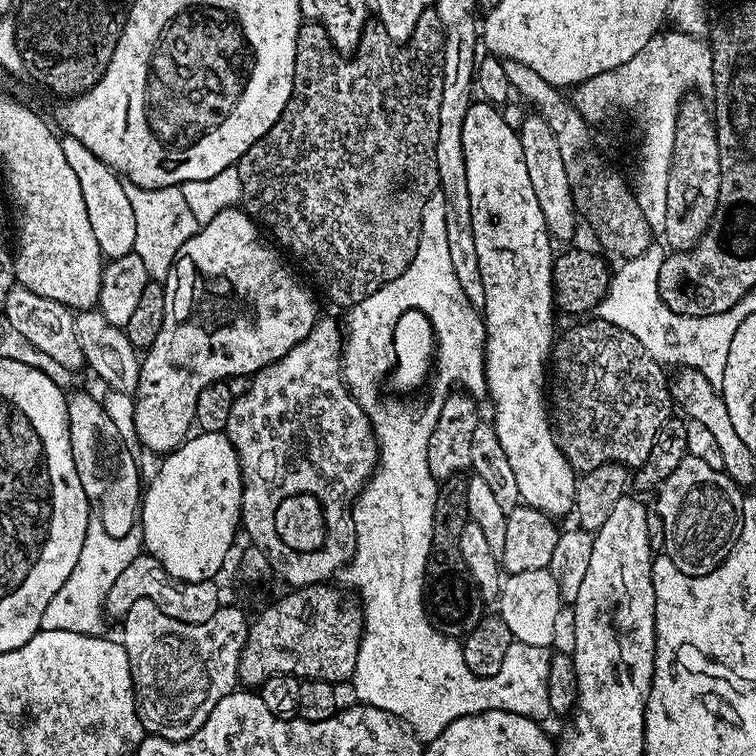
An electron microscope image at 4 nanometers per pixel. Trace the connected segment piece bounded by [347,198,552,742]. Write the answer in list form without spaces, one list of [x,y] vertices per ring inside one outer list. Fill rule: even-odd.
[[[436,198],[431,201],[428,211],[422,214],[422,226],[420,227],[420,241],[418,242],[418,250],[414,254],[414,258],[410,262],[410,266],[402,273],[398,278],[394,278],[390,282],[386,282],[380,289],[374,294],[370,294],[370,298],[366,298],[361,304],[356,304],[352,307],[354,314],[352,316],[352,342],[351,349],[348,351],[347,365],[349,367],[350,378],[354,379],[354,386],[356,393],[362,396],[364,408],[371,410],[375,416],[379,417],[379,423],[384,427],[385,436],[383,437],[383,445],[380,448],[380,452],[384,455],[384,469],[380,472],[380,476],[377,476],[376,482],[372,484],[372,488],[369,489],[368,496],[364,496],[364,500],[360,500],[360,508],[356,508],[356,524],[360,528],[360,545],[354,549],[353,558],[350,560],[350,568],[352,564],[352,580],[356,583],[356,588],[360,591],[360,598],[364,602],[364,616],[362,612],[362,635],[360,638],[360,649],[358,650],[358,658],[356,659],[356,665],[352,671],[350,677],[350,685],[356,691],[356,696],[361,705],[369,708],[377,708],[383,712],[389,712],[391,716],[395,716],[401,724],[412,729],[412,733],[416,735],[422,742],[427,742],[438,738],[438,734],[442,734],[442,730],[446,730],[446,726],[450,726],[450,722],[454,722],[458,718],[463,716],[474,716],[477,712],[489,712],[490,710],[506,710],[507,712],[513,712],[514,714],[522,714],[528,716],[532,720],[537,722],[544,722],[547,716],[550,716],[552,707],[548,701],[548,665],[543,655],[534,654],[534,649],[528,644],[522,644],[514,642],[510,646],[510,650],[506,650],[506,658],[502,662],[502,670],[498,674],[493,676],[474,676],[470,669],[466,666],[466,658],[464,657],[463,643],[457,637],[447,636],[446,633],[438,631],[433,626],[431,620],[428,619],[428,609],[424,603],[424,577],[428,570],[428,555],[430,554],[430,542],[432,541],[432,515],[434,514],[434,506],[436,505],[436,490],[438,487],[438,481],[435,476],[432,475],[430,466],[416,466],[416,412],[410,412],[410,404],[414,400],[410,400],[410,394],[414,392],[414,386],[408,386],[412,384],[408,380],[408,366],[410,362],[414,360],[416,362],[416,378],[420,378],[420,382],[424,382],[424,388],[426,390],[438,390],[438,398],[444,398],[449,395],[452,383],[456,379],[464,380],[471,374],[472,360],[468,357],[468,352],[464,348],[460,348],[455,352],[448,344],[439,344],[436,341],[436,328],[432,325],[432,320],[472,320],[477,319],[478,312],[471,301],[468,300],[467,294],[463,290],[463,286],[459,282],[459,276],[455,273],[455,262],[451,254],[451,246],[448,241],[448,233],[450,231],[450,225],[448,225],[448,216],[444,211],[447,210],[449,201],[444,198]],[[392,316],[396,316],[396,324],[394,325],[394,334],[390,334],[390,340],[388,342],[372,342],[372,336],[374,332],[380,329],[376,324],[376,320],[381,320],[382,324],[389,324],[392,321]]]

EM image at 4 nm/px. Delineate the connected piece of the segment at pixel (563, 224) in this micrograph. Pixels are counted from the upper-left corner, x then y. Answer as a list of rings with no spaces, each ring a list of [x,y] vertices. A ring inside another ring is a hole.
[[[538,114],[528,117],[522,126],[520,125],[518,131],[523,156],[526,158],[526,168],[534,182],[534,194],[538,194],[538,206],[542,206],[542,214],[546,218],[548,231],[557,241],[568,240],[576,232],[578,213],[555,132]]]

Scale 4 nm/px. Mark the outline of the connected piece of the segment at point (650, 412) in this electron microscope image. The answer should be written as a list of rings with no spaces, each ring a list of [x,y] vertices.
[[[588,319],[592,320],[576,324],[564,337],[561,335],[552,350],[550,372],[556,375],[556,385],[550,388],[550,412],[554,417],[554,431],[564,457],[577,474],[593,472],[603,464],[622,464],[635,470],[650,458],[662,422],[673,415],[670,380],[664,377],[657,357],[648,353],[634,335],[608,321]]]

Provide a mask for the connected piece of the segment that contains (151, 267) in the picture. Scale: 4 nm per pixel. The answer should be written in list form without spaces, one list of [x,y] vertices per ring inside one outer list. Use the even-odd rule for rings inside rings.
[[[125,183],[126,198],[134,209],[134,246],[132,251],[146,262],[146,270],[153,281],[163,282],[172,272],[172,263],[180,247],[195,234],[198,227],[182,190],[175,188],[139,188],[136,184]]]

